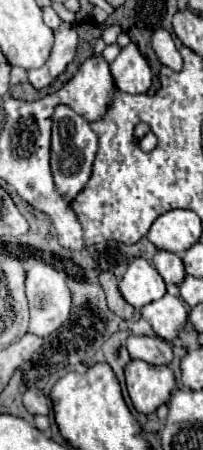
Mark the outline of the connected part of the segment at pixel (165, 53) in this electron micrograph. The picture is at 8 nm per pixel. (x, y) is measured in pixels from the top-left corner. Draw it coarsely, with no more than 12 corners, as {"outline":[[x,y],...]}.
{"outline":[[156,29],[152,49],[162,65],[182,69],[182,55],[166,29]]}

